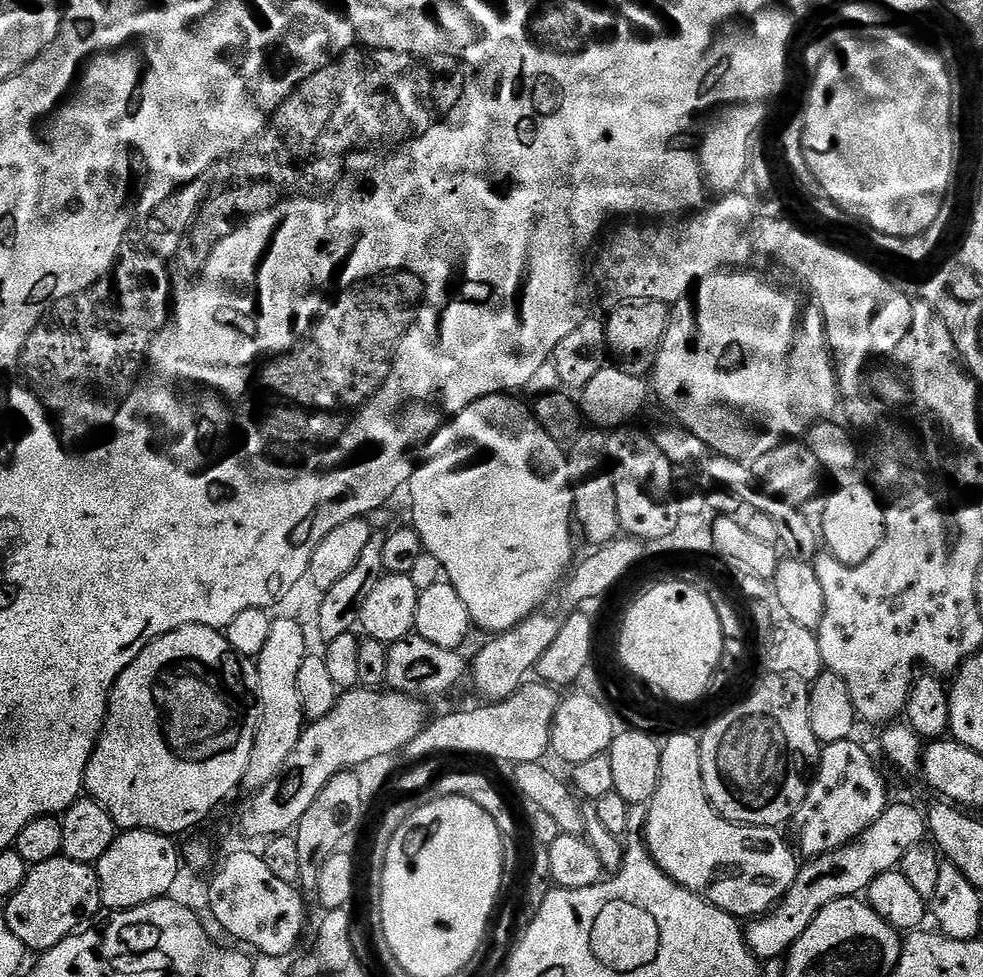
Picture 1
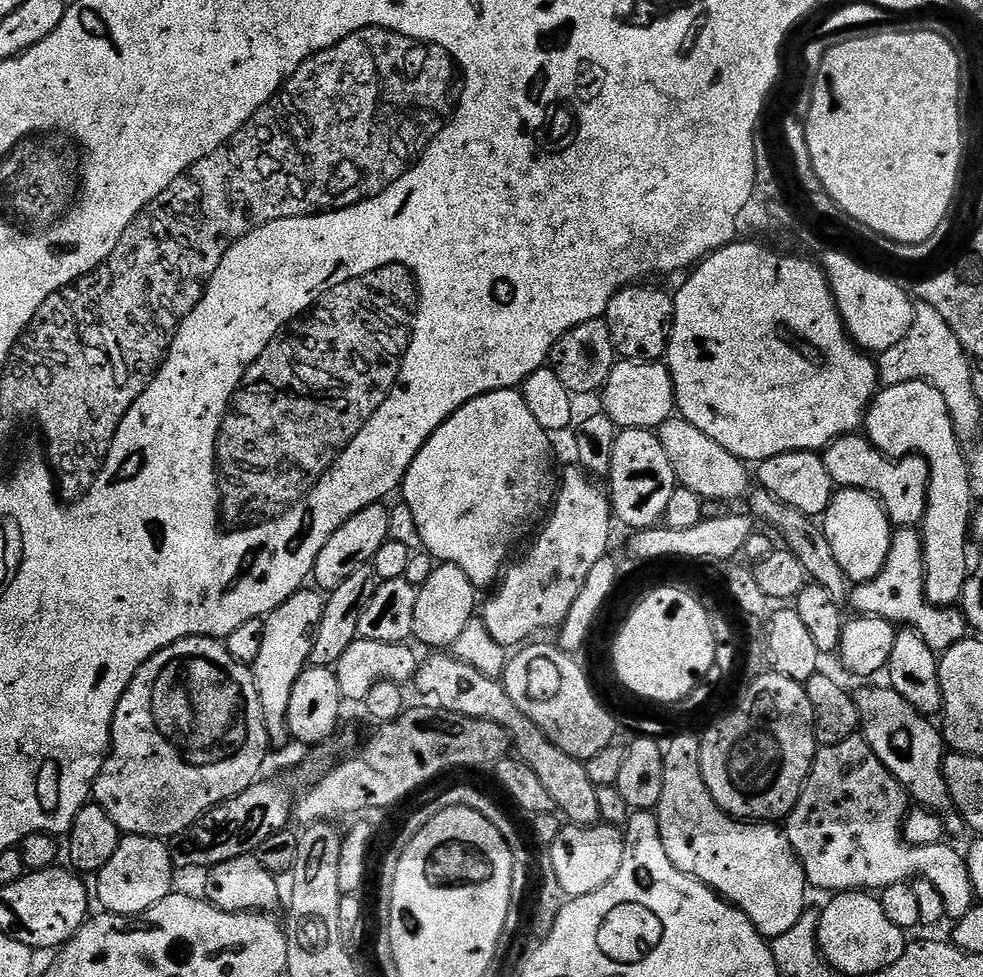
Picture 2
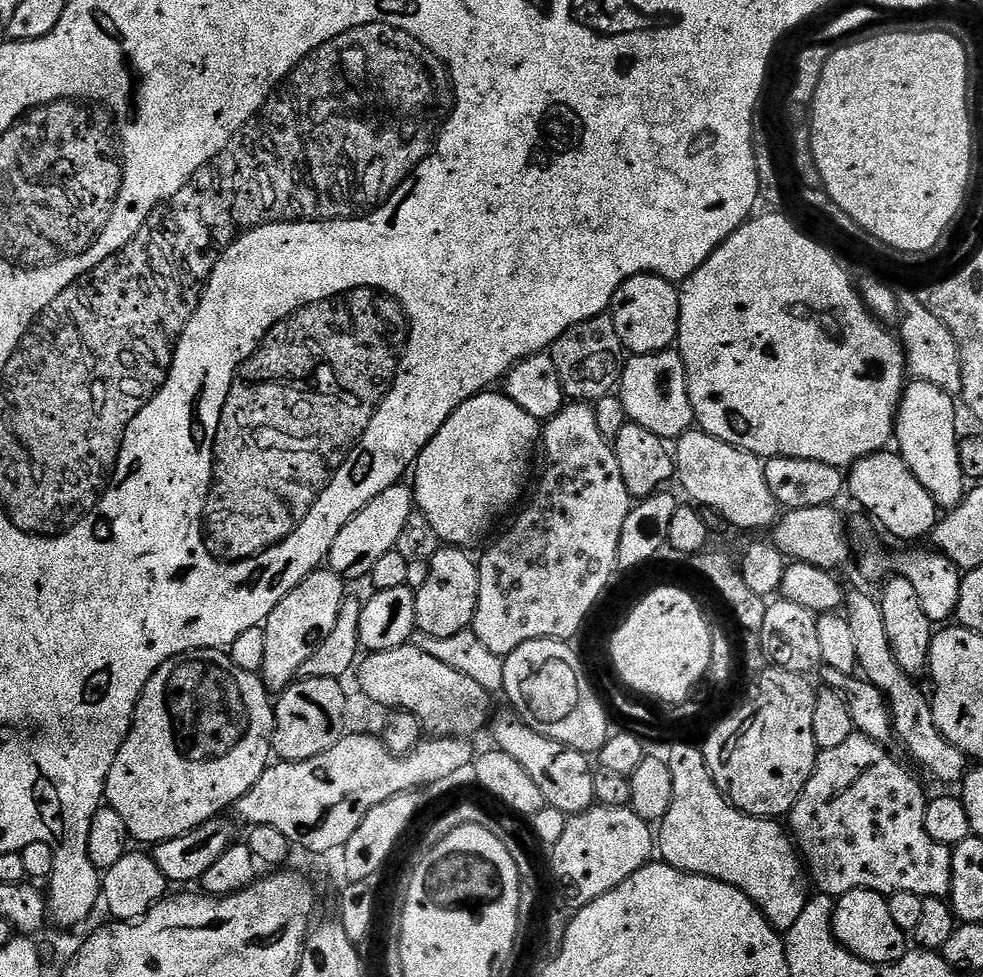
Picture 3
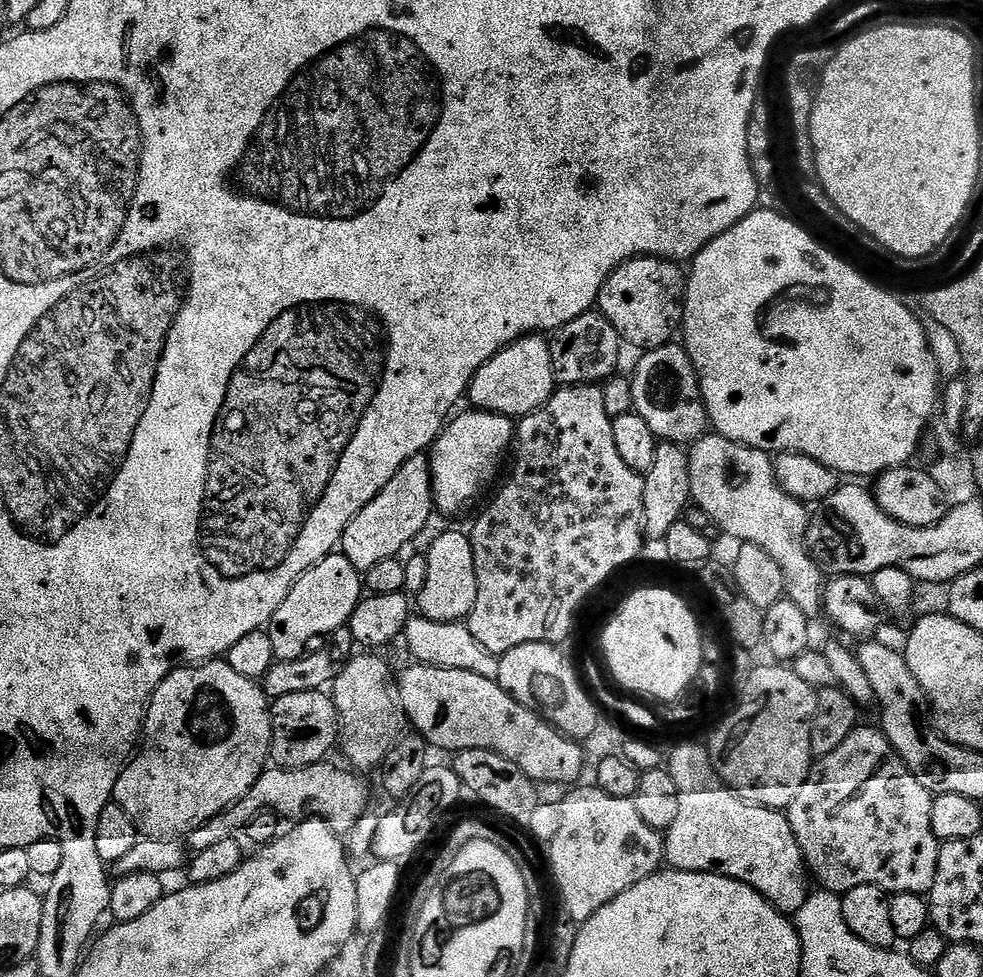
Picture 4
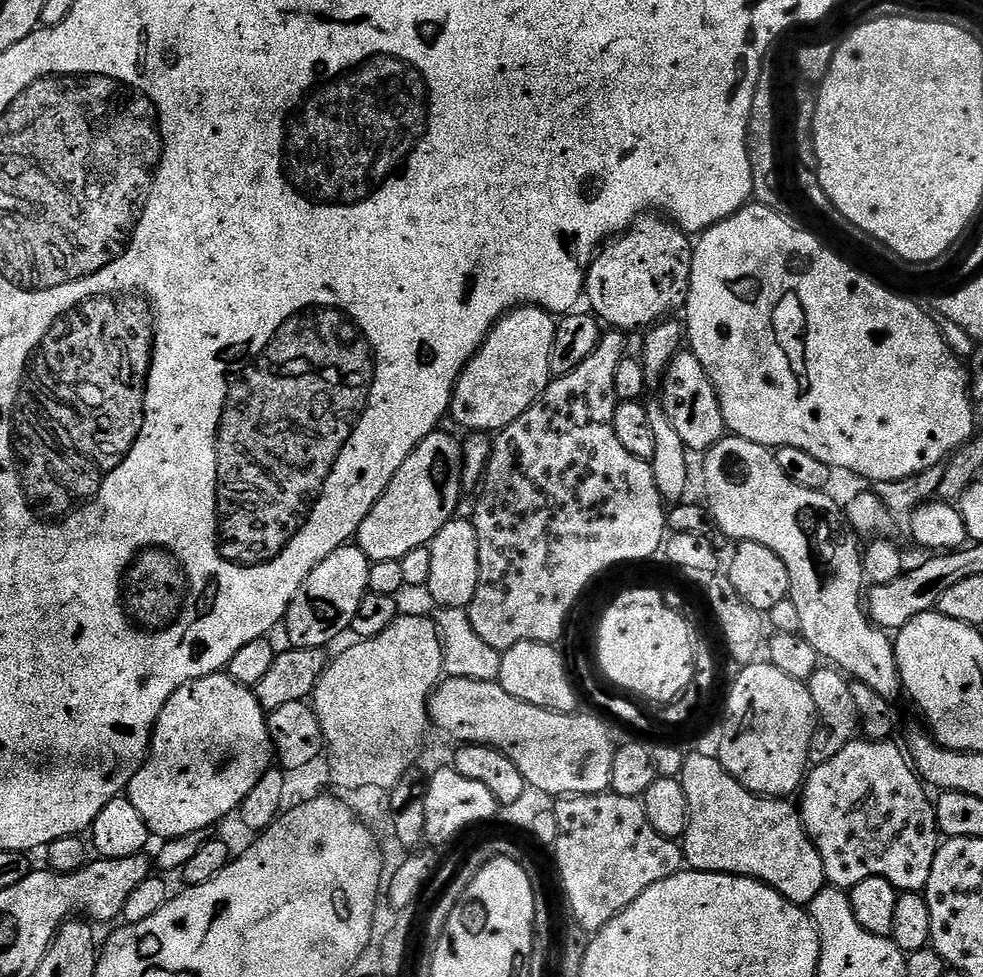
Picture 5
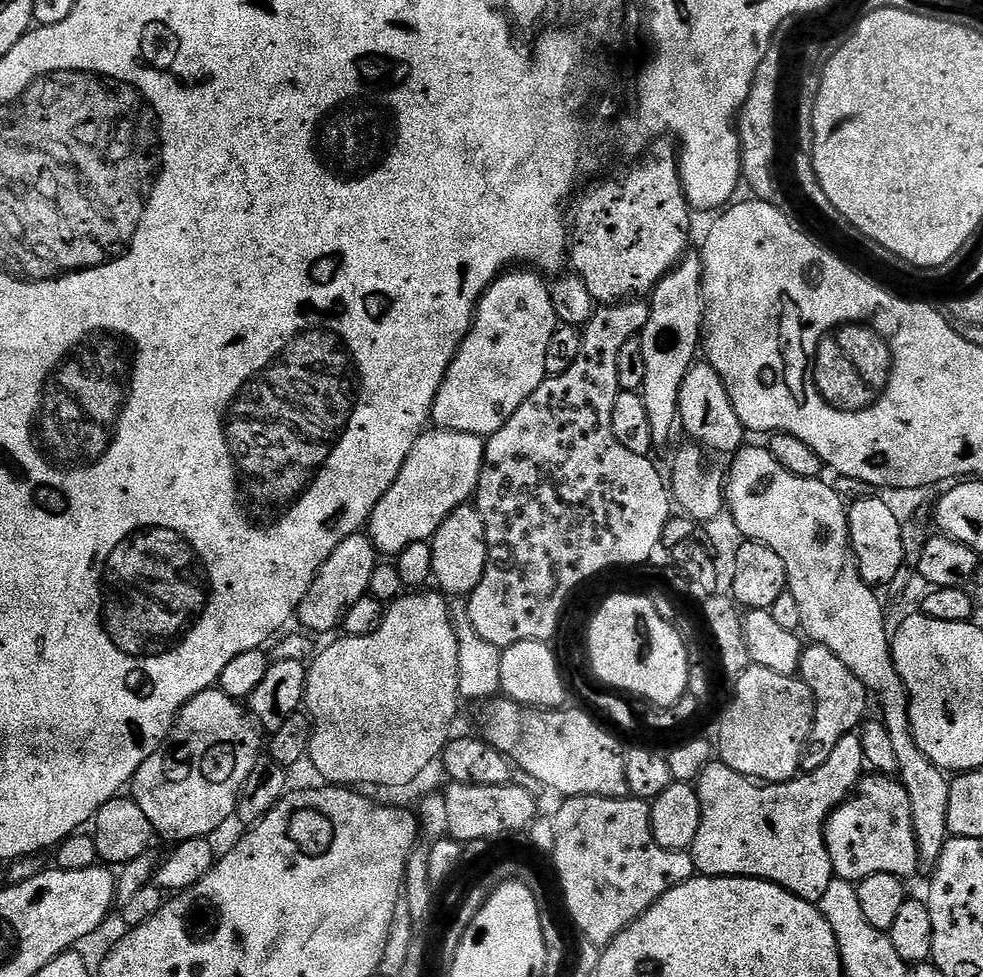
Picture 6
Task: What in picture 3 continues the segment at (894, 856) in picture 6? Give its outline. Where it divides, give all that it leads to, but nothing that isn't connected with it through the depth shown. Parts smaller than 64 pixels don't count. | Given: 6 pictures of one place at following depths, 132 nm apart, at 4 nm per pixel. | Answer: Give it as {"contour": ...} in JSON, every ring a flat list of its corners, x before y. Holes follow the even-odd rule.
{"contour":[[853,734,850,738,846,738,846,742,842,742,842,746,823,749,817,755,812,777,808,779,802,794,798,798,798,802,794,802,792,807,790,813,790,821,792,820,790,835,799,855,802,857,803,863,806,865,807,875,810,877,817,893,839,898,855,888,865,888,866,890,874,890,885,894,909,892,923,897,947,897,952,891,952,848,949,845,934,842,934,838,930,838,930,834,926,830,926,810,928,809,929,797,927,795,924,796,923,786,886,749,887,747,884,744,875,744,869,736,859,734]]}

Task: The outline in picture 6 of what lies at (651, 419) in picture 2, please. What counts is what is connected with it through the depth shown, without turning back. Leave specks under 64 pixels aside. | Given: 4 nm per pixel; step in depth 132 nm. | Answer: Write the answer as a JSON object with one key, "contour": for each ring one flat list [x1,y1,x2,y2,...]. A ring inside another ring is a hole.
{"contour":[[697,362,682,378,680,397,678,398,680,415,679,427,689,436,689,441,695,442,701,449,712,452,728,452,735,454,745,447,746,429,744,423,738,418,734,406,730,402,730,394,718,378,718,374,706,362],[697,440,697,441,696,441],[709,448,709,449,708,449]]}

